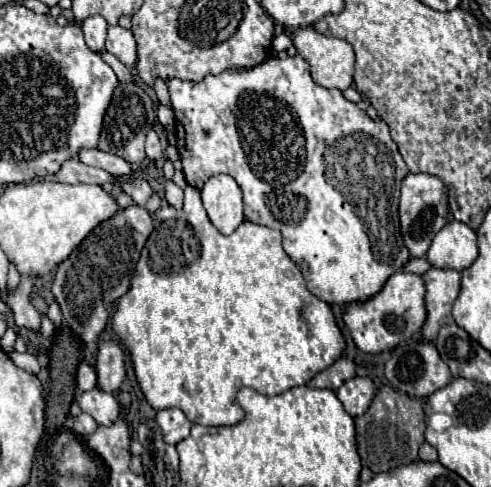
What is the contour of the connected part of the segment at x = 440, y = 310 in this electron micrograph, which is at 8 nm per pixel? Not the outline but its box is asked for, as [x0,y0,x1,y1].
[420,268,460,342]

